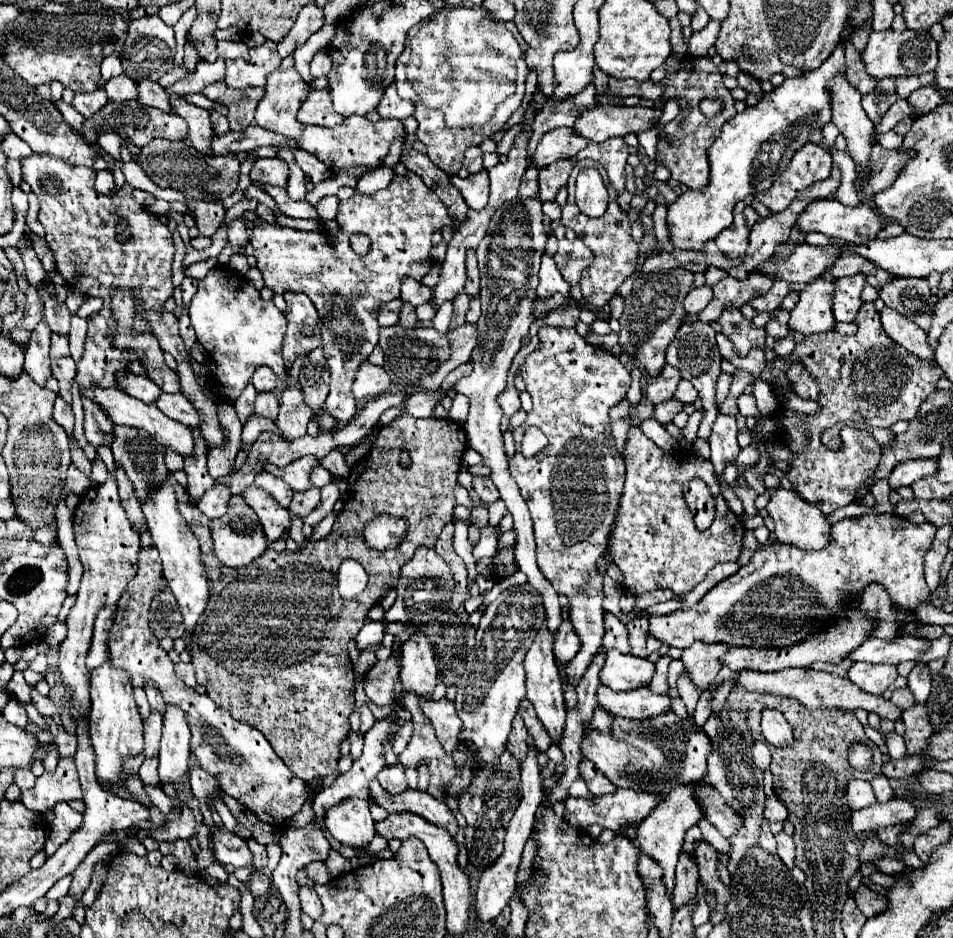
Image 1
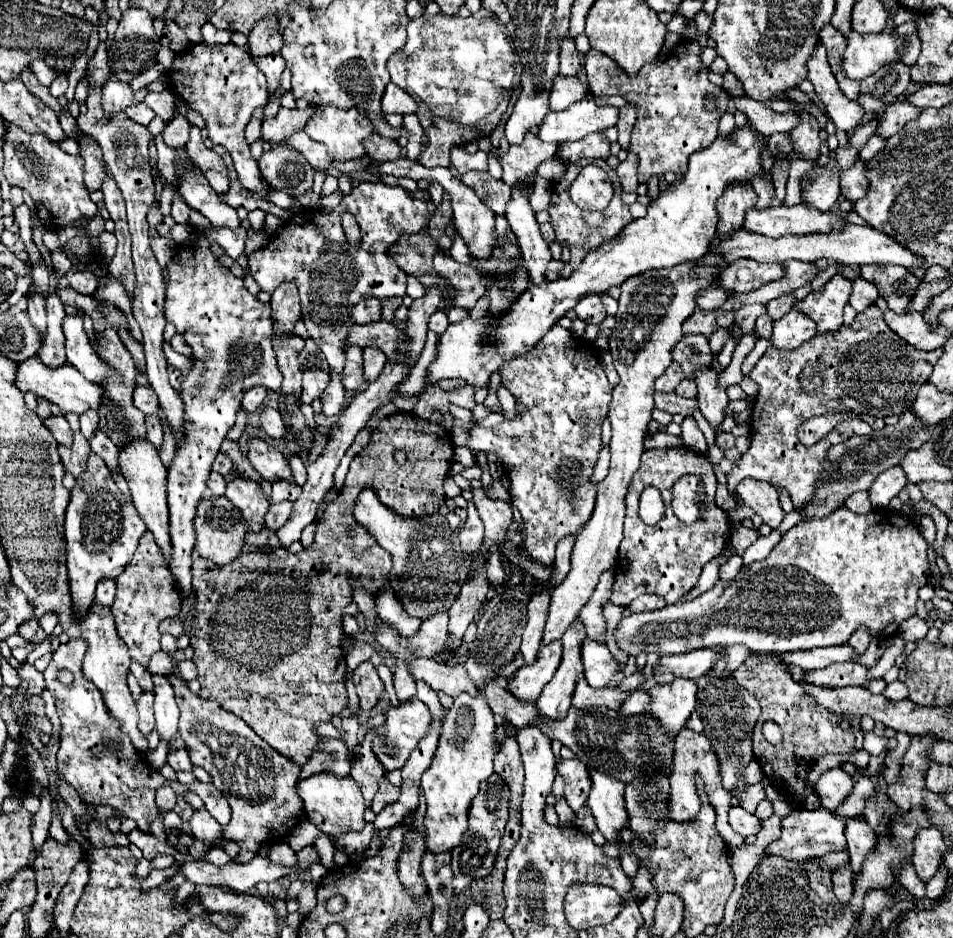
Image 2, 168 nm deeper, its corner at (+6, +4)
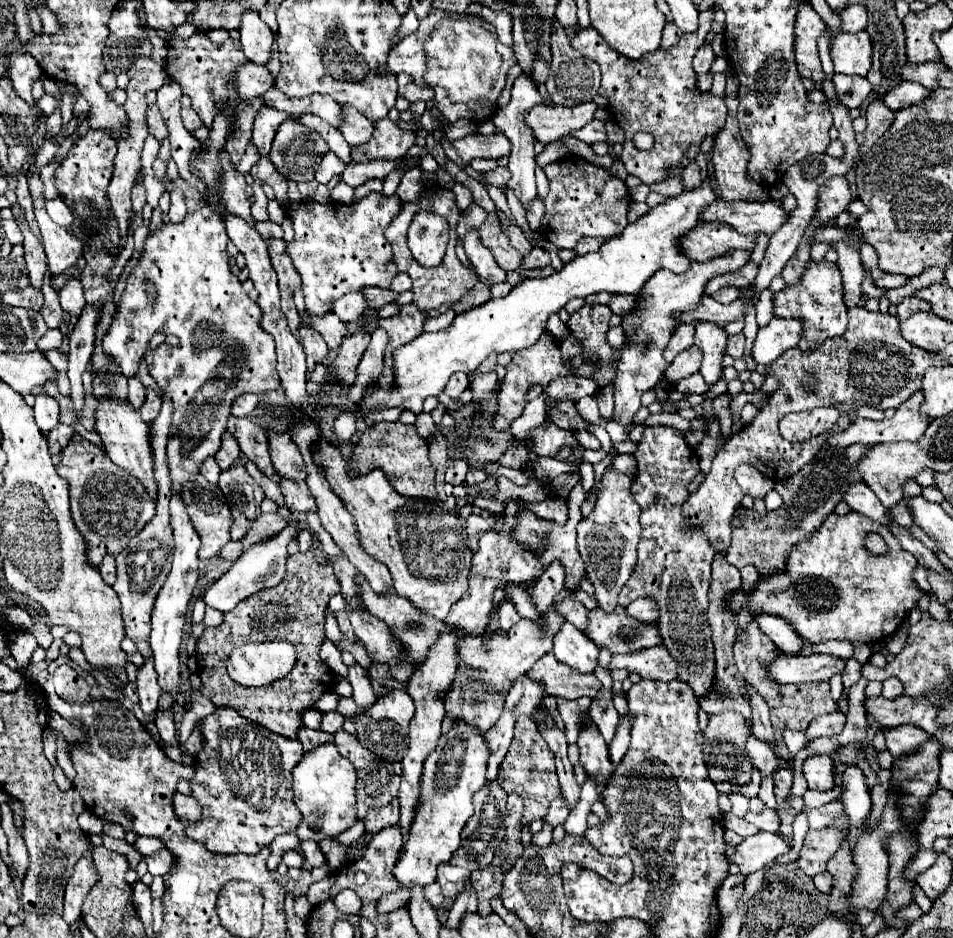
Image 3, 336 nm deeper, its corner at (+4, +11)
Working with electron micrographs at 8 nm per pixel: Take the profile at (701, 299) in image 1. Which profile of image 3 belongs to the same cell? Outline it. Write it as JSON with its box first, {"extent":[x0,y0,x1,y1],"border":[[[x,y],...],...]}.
{"extent":[712,286,740,304],"border":[[[726,286],[726,288],[718,290],[718,292],[716,292],[712,298],[714,298],[716,302],[722,302],[722,304],[730,304],[730,302],[738,300],[738,296],[740,296],[740,290],[738,290],[738,288],[734,288],[734,286]]]}

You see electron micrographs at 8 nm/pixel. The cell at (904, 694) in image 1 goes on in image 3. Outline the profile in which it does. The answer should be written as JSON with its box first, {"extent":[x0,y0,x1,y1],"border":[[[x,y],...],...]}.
{"extent":[882,678,902,700],"border":[[[888,678],[884,684],[884,690],[882,690],[882,696],[888,698],[888,700],[894,700],[898,696],[902,696],[902,684],[896,680],[896,678]]]}

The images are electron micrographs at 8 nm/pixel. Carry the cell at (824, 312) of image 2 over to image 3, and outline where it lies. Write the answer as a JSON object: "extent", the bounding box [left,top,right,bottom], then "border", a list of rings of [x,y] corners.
{"extent":[772,260,848,352],"border":[[[810,260],[798,284],[786,286],[782,292],[776,292],[772,296],[776,318],[798,318],[804,324],[804,332],[798,342],[798,348],[802,352],[816,350],[826,338],[840,336],[846,330],[848,308],[842,304],[842,284],[840,282],[842,278],[840,278],[836,263],[828,262],[828,260],[822,260],[822,262]]]}

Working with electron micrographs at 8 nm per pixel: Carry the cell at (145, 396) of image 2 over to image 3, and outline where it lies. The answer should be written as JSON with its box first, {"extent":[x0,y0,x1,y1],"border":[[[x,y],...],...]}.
{"extent":[128,378,146,408],"border":[[[130,378],[128,380],[128,402],[134,408],[140,408],[144,404],[144,394],[146,394],[146,388],[142,386],[142,382],[138,378]]]}

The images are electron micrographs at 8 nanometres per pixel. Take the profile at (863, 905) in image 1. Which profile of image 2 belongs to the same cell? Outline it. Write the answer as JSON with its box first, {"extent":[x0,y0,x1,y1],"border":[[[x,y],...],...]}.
{"extent":[832,867,854,903],"border":[[[850,867],[838,869],[832,875],[832,883],[834,883],[836,899],[840,899],[840,903],[848,903],[854,895],[854,871]]]}

